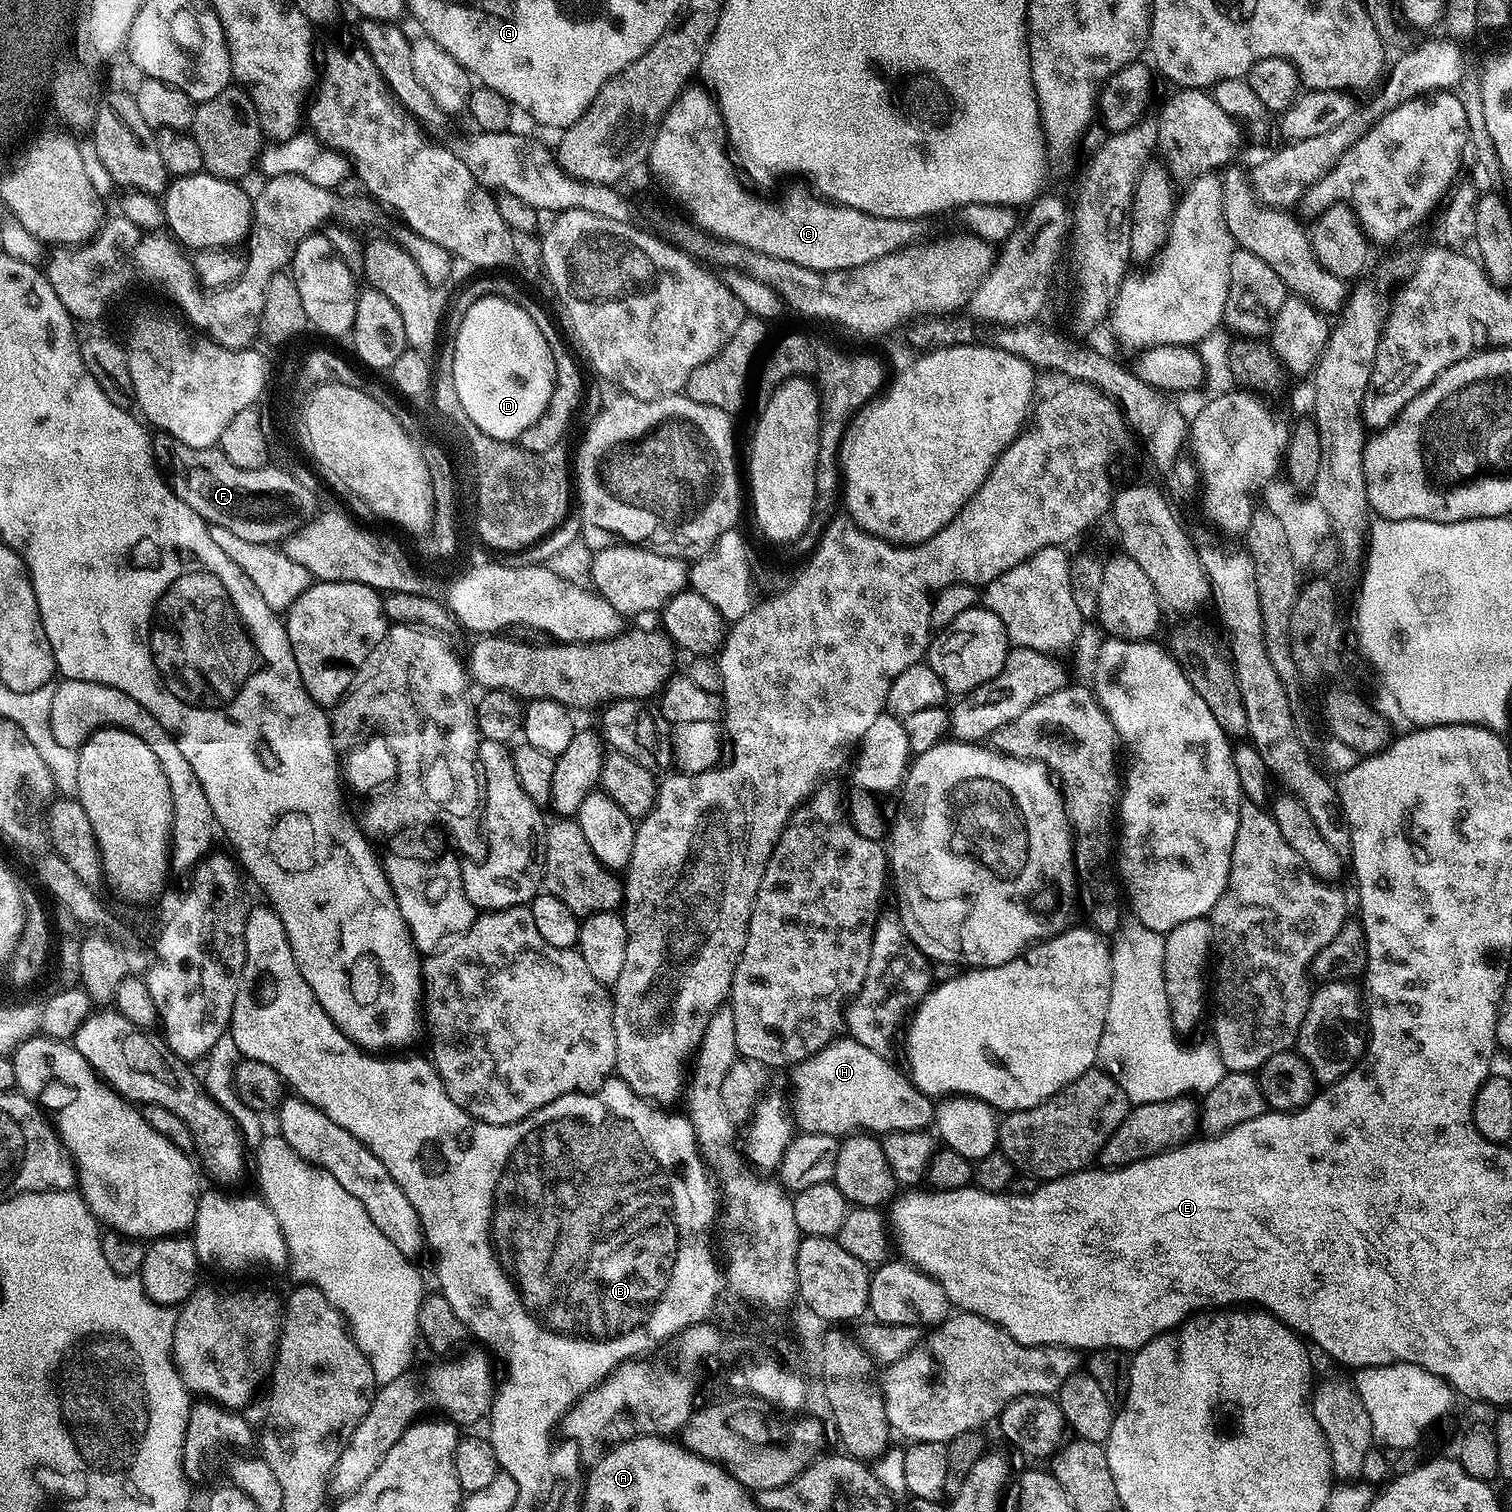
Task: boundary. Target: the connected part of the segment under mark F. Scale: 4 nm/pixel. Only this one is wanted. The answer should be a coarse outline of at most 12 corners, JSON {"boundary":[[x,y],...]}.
{"boundary":[[166,432],[152,455],[172,493],[209,525],[256,536],[266,490],[291,471],[234,466],[219,447]]}

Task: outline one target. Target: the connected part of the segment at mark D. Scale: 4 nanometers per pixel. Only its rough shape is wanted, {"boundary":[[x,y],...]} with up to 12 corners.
{"boundary":[[484,297],[453,342],[472,428],[519,441],[554,357],[526,310]]}

